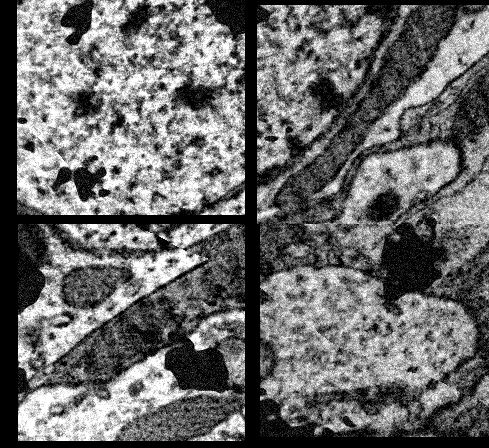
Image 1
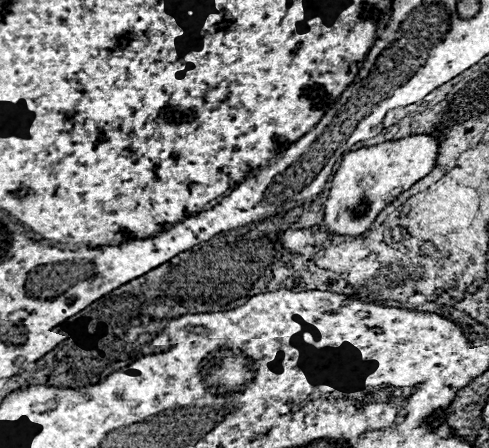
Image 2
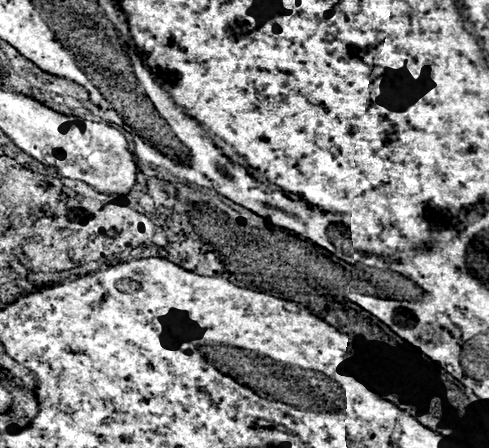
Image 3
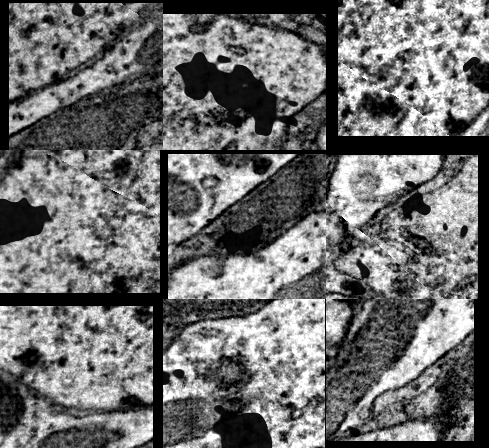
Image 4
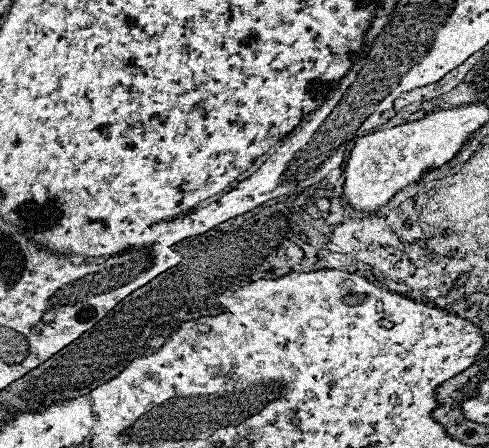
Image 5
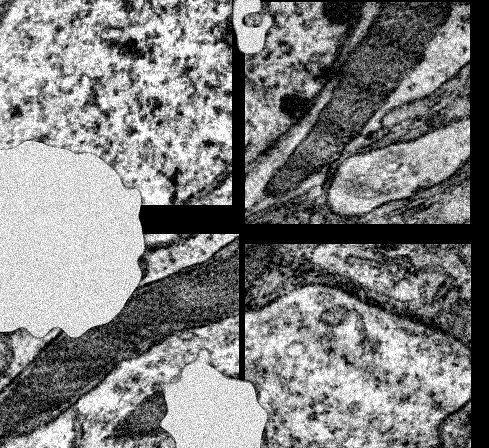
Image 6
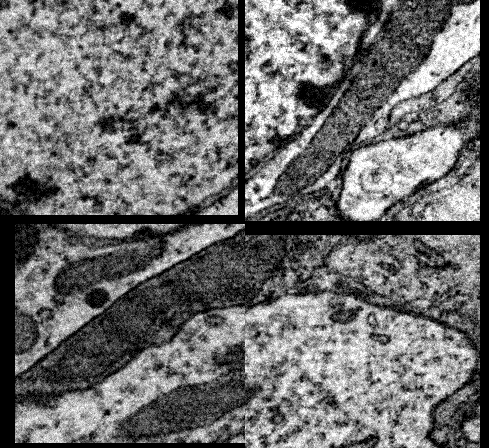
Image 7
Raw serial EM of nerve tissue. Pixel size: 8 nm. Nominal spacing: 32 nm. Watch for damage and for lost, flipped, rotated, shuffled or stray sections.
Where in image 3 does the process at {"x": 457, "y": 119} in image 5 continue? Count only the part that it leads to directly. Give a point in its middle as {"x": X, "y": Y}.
{"x": 79, "y": 150}

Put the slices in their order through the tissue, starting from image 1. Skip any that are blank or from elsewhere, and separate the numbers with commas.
1, 2, 4, 7, 5, 6, 3

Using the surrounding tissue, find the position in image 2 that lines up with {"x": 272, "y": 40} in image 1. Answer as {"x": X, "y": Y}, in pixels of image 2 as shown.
{"x": 265, "y": 44}

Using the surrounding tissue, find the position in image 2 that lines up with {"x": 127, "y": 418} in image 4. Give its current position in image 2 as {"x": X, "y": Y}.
{"x": 120, "y": 249}

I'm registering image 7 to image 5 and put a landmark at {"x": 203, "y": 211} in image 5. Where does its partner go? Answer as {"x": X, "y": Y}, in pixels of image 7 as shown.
{"x": 207, "y": 210}

